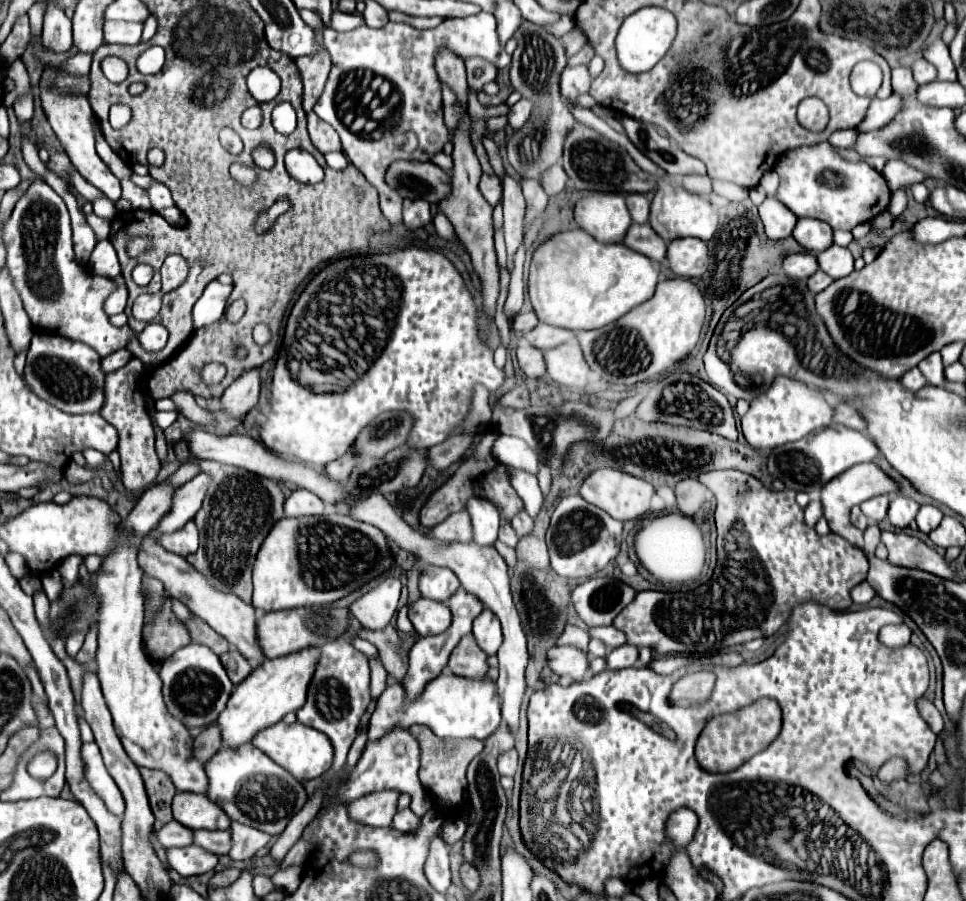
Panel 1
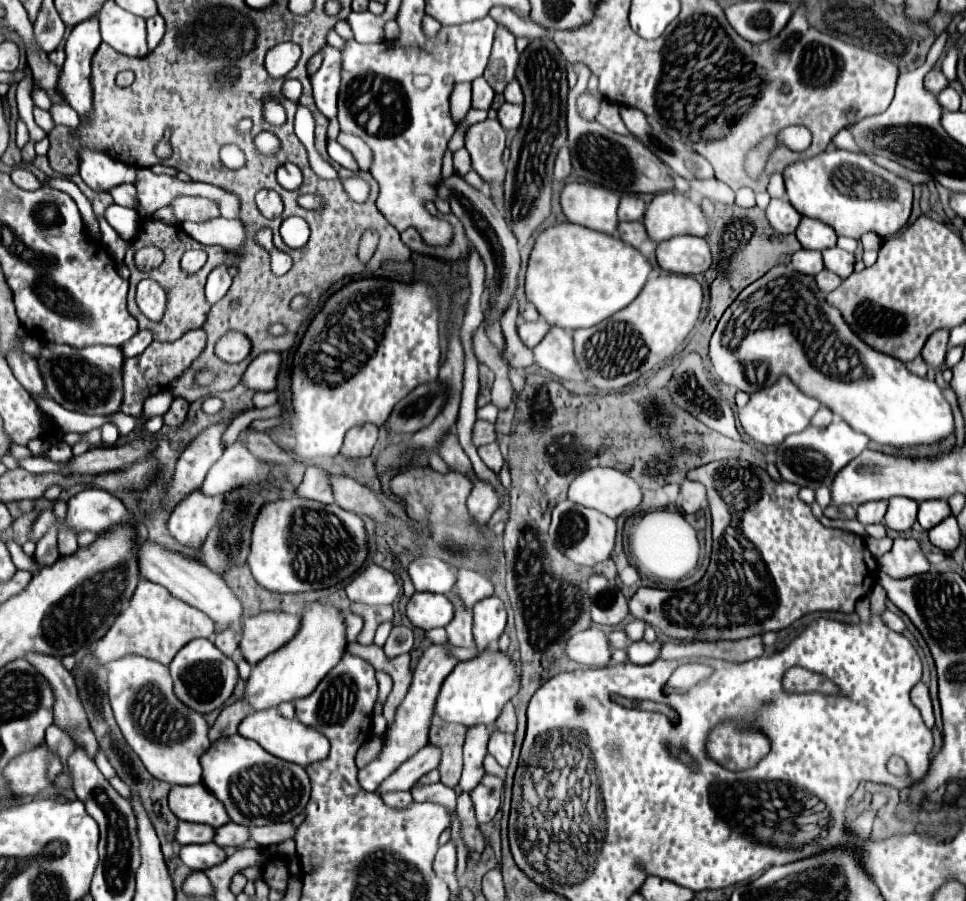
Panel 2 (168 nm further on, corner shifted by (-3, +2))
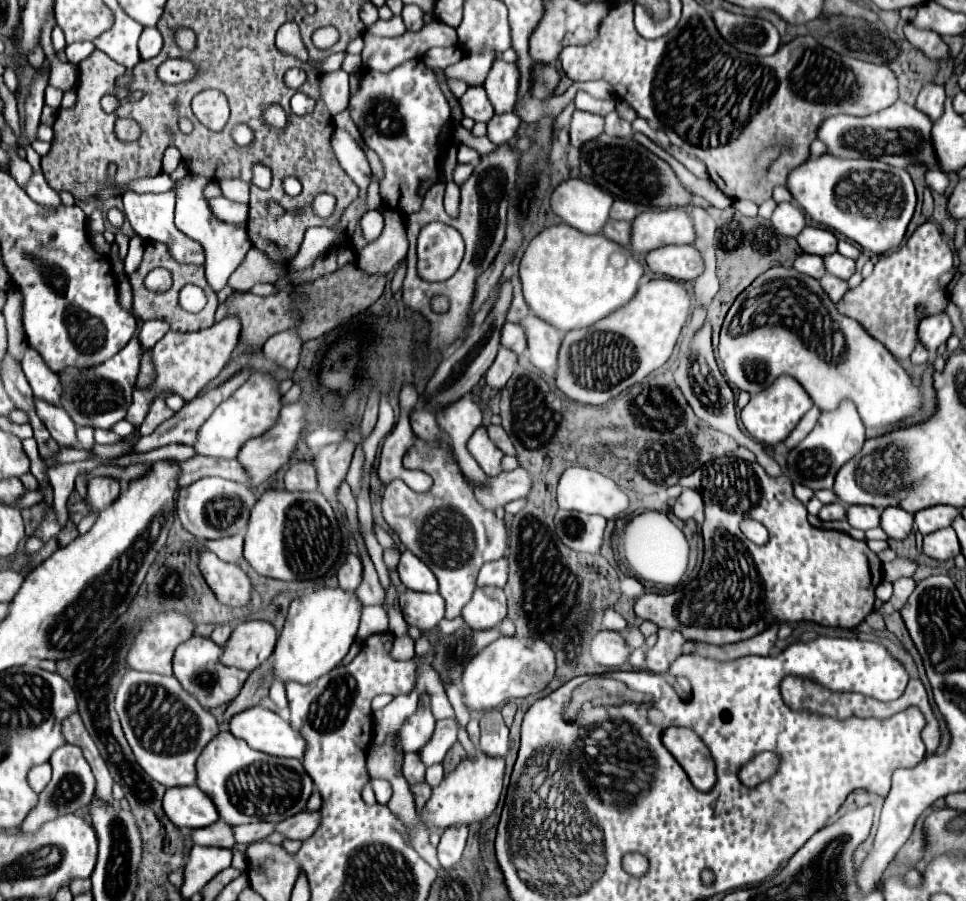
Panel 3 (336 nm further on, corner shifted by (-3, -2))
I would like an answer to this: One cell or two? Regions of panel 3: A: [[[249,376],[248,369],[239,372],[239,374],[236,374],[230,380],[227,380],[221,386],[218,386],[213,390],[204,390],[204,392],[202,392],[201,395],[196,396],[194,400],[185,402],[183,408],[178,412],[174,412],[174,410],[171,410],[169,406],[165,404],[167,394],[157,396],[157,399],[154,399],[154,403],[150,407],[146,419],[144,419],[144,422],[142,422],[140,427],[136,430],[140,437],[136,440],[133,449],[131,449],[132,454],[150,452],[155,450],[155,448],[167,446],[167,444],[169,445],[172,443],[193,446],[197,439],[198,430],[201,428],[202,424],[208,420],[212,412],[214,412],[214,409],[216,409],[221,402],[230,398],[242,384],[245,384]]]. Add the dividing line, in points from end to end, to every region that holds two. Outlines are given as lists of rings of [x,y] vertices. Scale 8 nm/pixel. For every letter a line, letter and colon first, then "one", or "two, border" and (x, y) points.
A: two, border (176, 413), (160, 423), (149, 434), (140, 436)

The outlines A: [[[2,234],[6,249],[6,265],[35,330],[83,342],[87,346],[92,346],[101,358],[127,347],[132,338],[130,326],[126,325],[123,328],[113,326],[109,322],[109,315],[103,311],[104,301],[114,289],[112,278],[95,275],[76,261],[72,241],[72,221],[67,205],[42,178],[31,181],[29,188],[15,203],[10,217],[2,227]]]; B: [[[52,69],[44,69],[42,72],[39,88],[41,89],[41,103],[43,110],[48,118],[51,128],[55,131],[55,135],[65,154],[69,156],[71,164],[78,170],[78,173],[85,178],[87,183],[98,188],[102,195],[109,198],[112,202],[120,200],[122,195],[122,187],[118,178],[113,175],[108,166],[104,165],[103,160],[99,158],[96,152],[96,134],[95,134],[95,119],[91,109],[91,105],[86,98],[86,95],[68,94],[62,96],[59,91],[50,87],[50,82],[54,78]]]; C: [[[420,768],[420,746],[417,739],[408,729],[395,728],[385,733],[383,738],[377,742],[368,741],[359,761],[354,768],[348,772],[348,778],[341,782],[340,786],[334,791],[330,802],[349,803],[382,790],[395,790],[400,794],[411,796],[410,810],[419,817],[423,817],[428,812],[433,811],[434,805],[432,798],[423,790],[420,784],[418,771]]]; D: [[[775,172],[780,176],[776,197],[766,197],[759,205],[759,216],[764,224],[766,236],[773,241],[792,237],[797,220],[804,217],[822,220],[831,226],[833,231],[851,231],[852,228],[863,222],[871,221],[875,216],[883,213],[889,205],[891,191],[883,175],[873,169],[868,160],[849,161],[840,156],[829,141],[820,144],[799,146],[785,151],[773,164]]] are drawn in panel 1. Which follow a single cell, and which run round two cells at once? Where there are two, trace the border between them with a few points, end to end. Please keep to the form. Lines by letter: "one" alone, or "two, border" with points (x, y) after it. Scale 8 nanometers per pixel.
A: one
B: one
C: one
D: two, border (775, 197), (787, 207), (798, 218)

